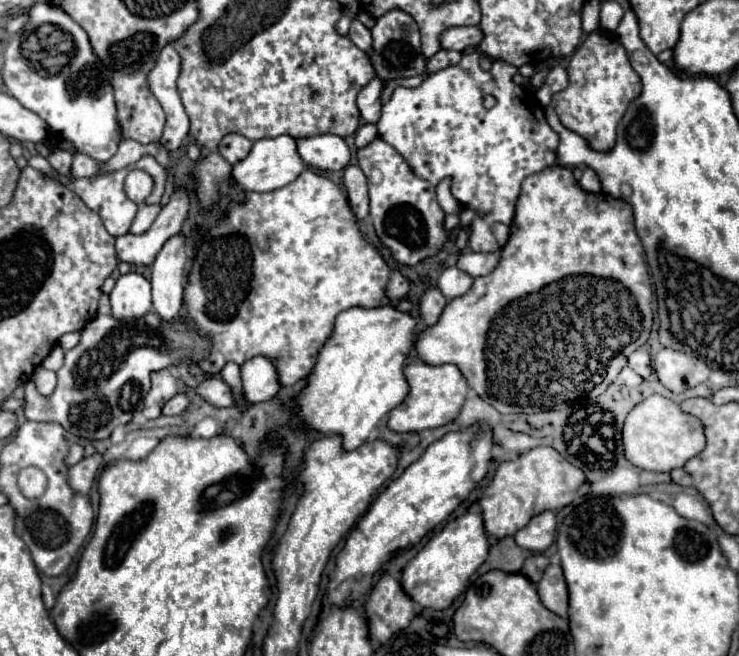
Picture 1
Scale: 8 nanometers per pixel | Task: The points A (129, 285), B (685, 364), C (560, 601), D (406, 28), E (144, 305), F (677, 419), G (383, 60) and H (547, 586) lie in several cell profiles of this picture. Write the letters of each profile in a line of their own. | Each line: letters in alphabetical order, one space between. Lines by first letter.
A E
B
C H
D G
F

